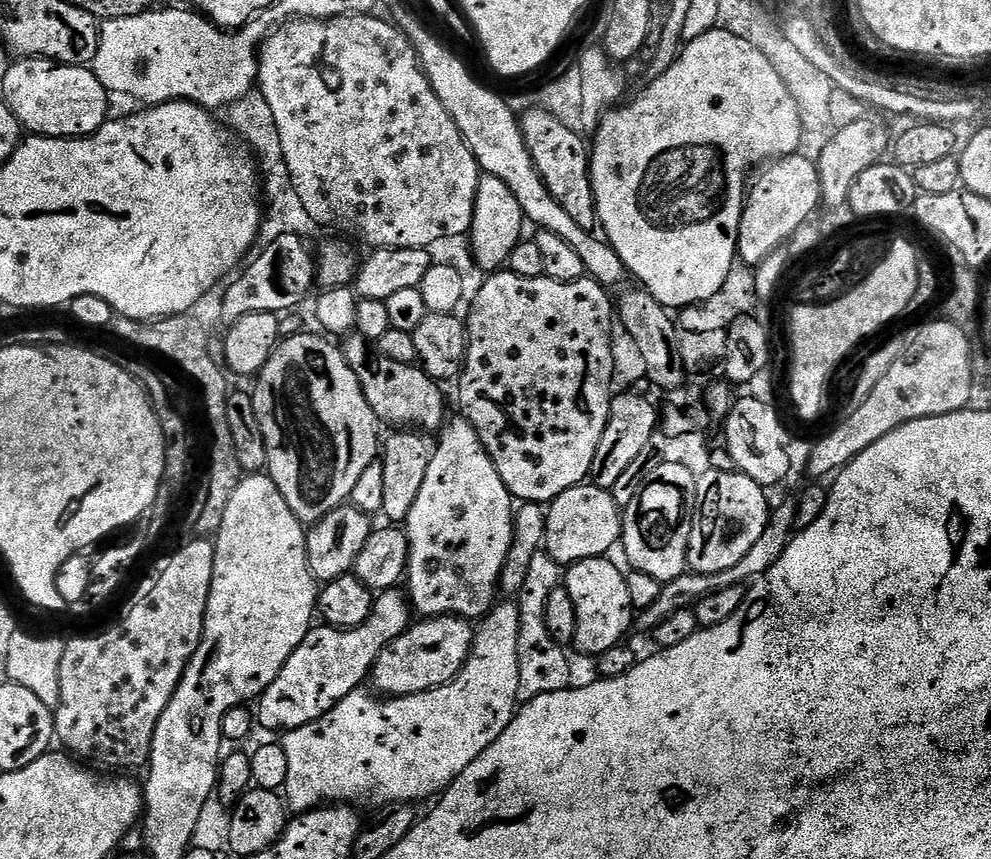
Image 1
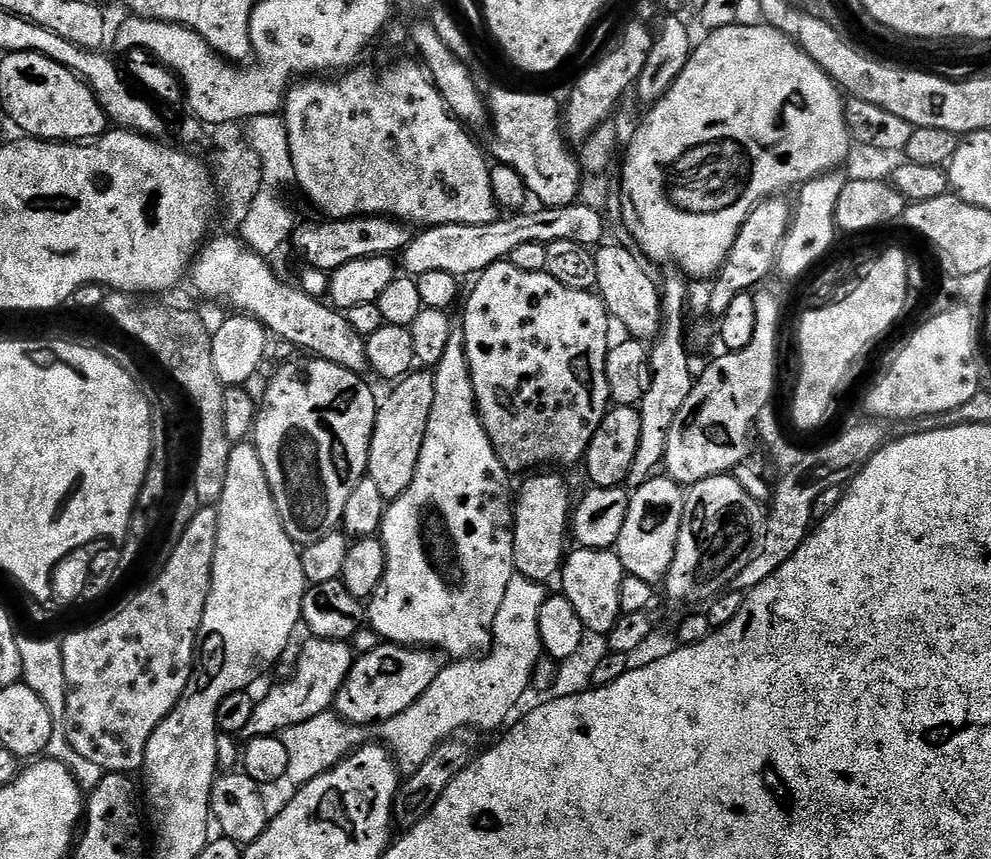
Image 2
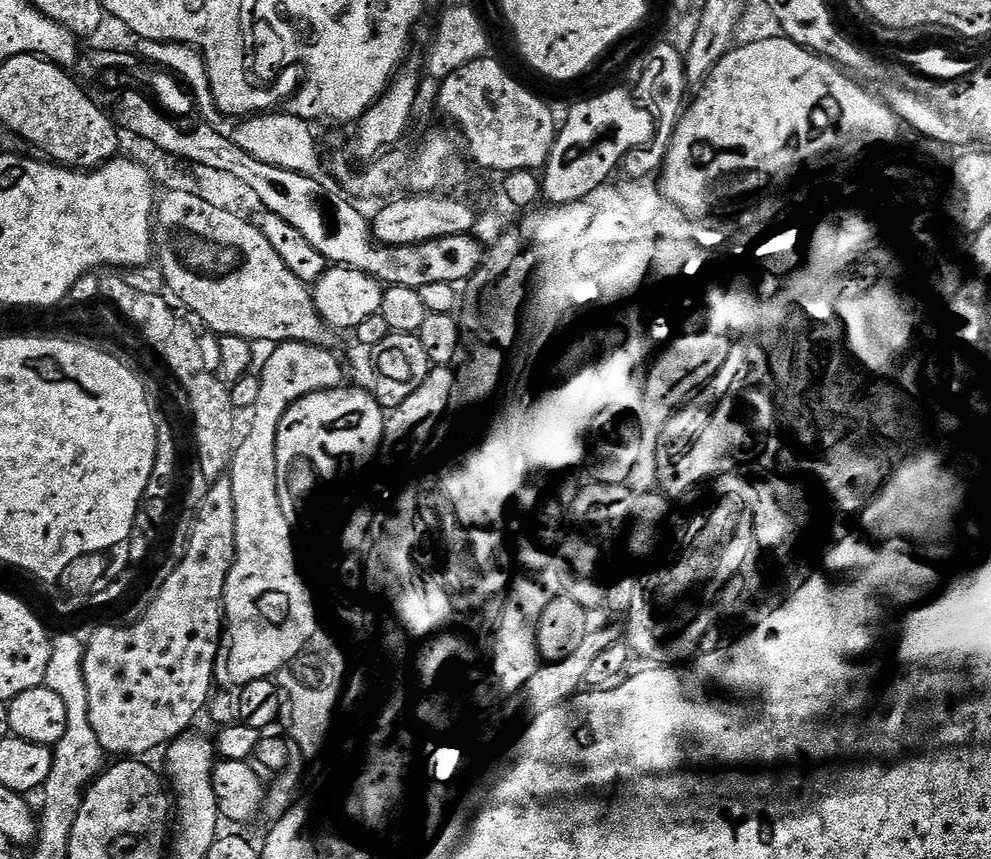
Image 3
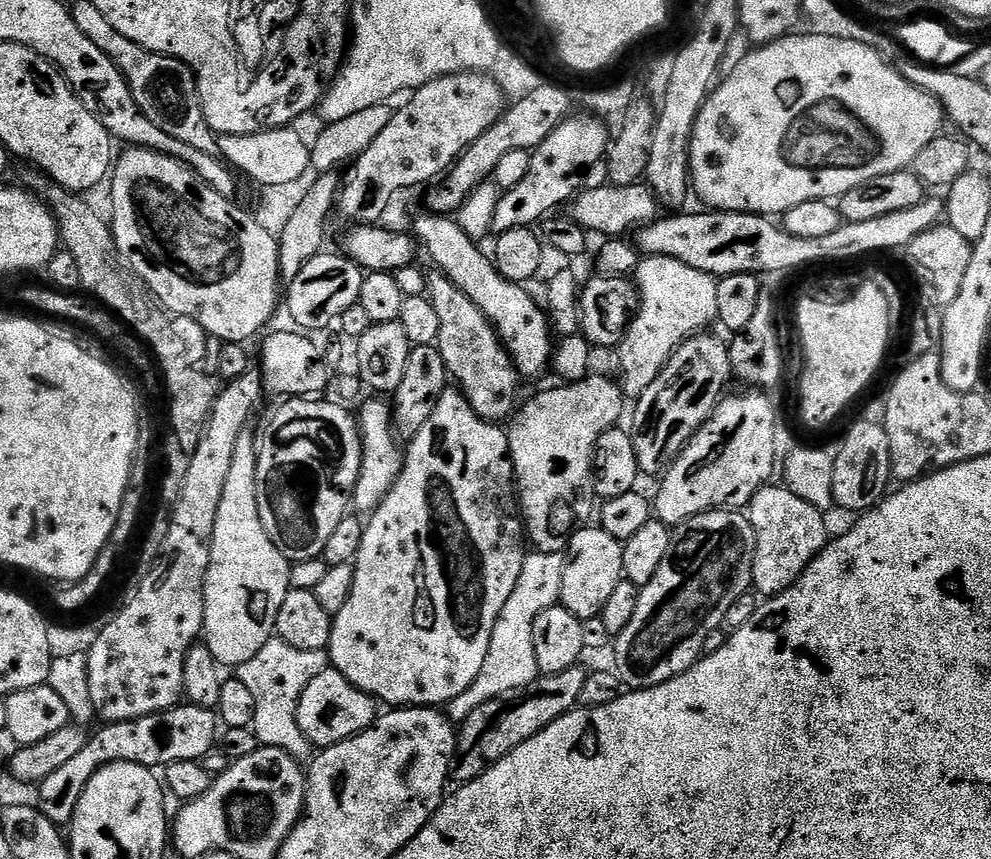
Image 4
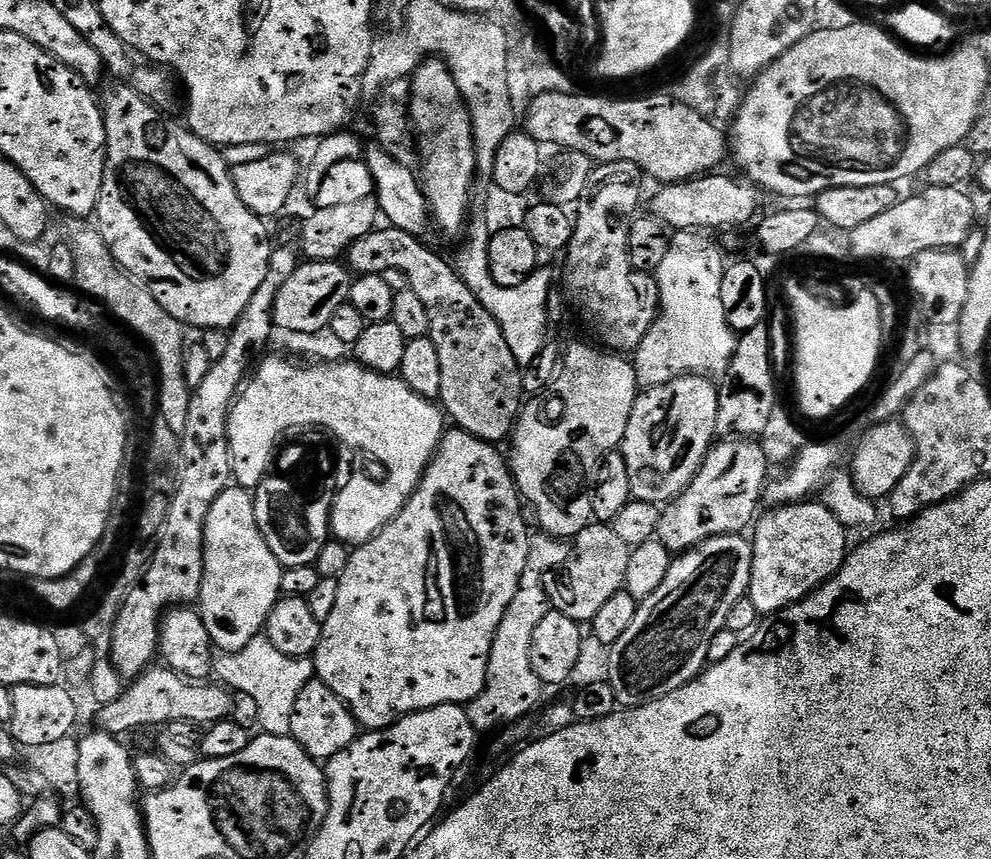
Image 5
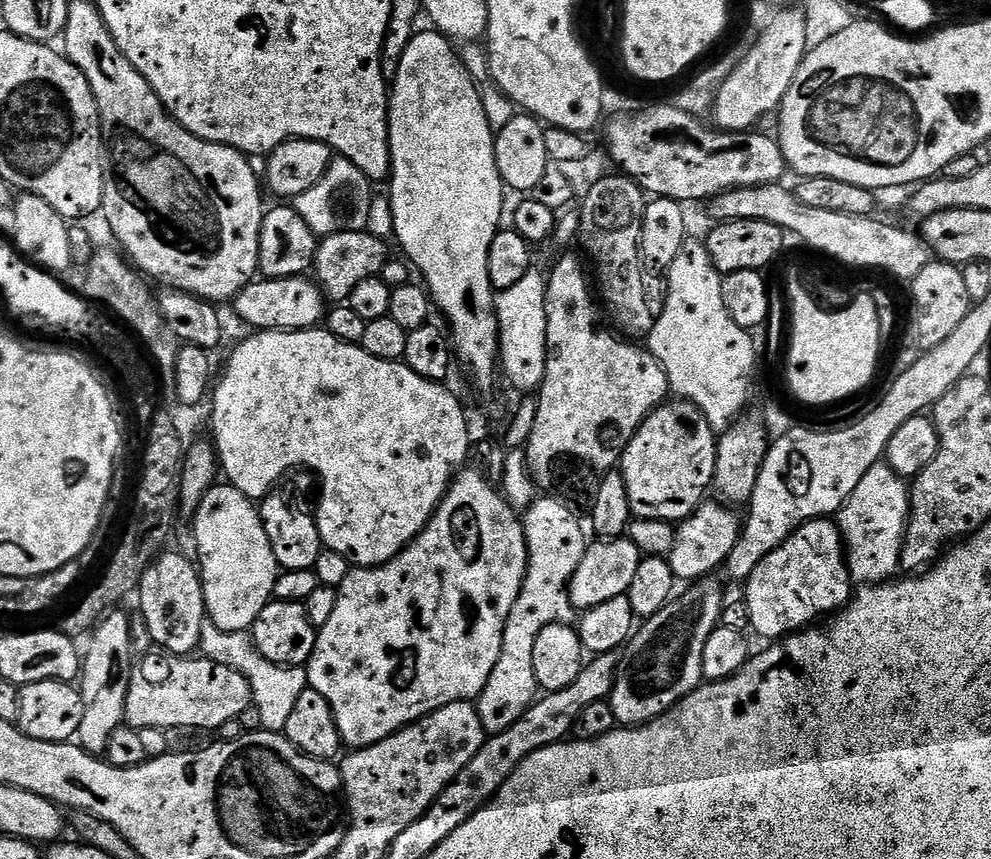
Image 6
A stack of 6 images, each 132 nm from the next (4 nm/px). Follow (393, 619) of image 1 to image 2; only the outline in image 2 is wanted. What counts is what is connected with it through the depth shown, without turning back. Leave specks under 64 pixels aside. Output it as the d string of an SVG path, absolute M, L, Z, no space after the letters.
M308 638L300 652L300 661L296 664L296 673L293 674L292 680L278 685L269 694L268 700L261 699L258 704L259 711L276 712L277 729L280 730L292 728L295 724L301 724L329 711L335 705L336 695L342 690L354 663L354 652L348 647L342 640Z

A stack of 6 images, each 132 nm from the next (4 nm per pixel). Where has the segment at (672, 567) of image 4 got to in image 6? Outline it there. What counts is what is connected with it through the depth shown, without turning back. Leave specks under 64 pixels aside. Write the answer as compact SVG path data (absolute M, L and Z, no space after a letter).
M716 578L697 580L684 593L669 600L668 604L658 610L658 614L647 617L644 624L633 631L620 657L620 665L616 671L616 681L612 687L610 703L616 715L617 725L639 726L649 724L666 714L672 706L700 687L704 680L702 670L702 650L706 650L706 638L720 624L720 612L724 609L726 597L724 588Z

